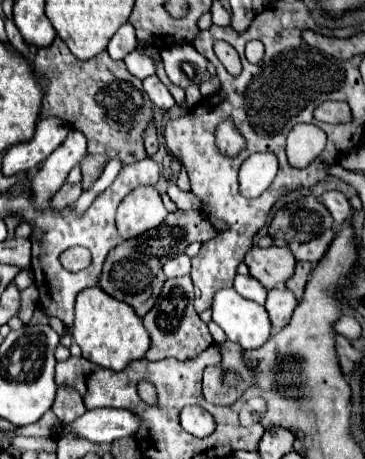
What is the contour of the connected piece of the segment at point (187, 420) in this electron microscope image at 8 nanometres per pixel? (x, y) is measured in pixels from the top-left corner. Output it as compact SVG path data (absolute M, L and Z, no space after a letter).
M185 407L180 413L182 427L195 437L206 437L215 429L215 421L212 415L201 407Z

